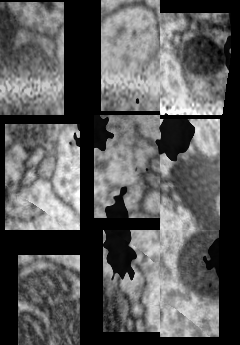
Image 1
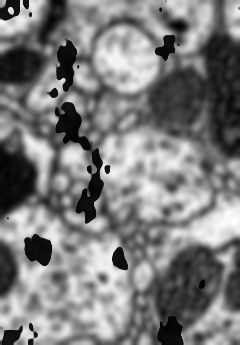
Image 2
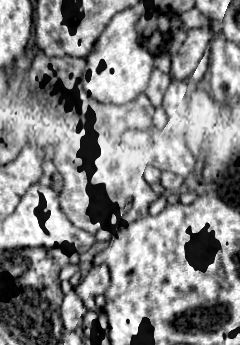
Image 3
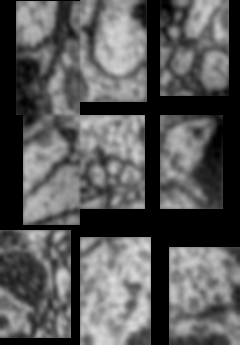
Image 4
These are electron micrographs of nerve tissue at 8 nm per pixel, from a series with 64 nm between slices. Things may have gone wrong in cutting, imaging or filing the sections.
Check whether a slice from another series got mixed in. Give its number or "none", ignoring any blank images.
none

